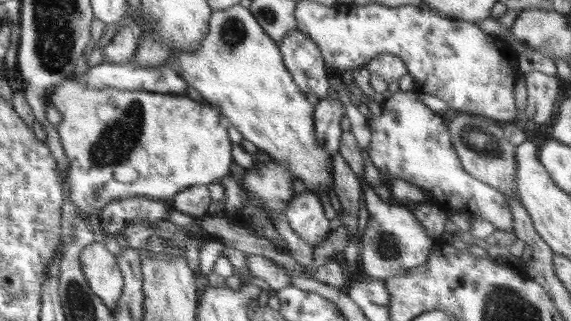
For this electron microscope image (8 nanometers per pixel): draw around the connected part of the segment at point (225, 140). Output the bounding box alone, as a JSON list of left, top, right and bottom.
[48,74,233,243]

